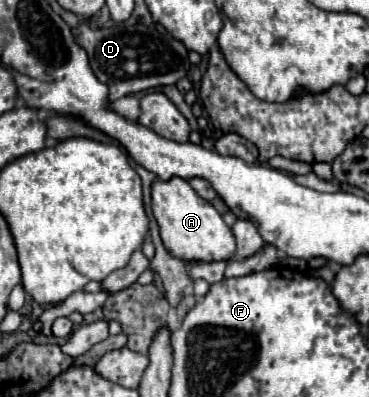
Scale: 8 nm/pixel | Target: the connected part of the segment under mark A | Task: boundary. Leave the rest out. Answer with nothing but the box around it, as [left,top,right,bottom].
[152,177,236,263]

